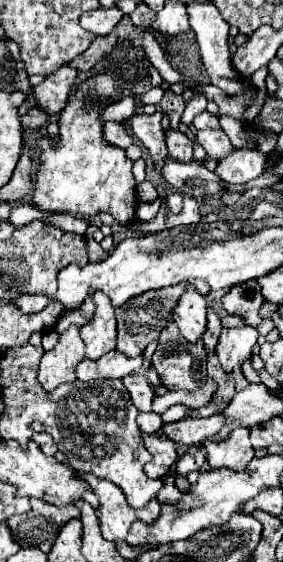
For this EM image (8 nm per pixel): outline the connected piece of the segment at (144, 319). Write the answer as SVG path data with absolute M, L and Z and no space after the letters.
M186 282L182 286L168 286L162 290L152 290L152 292L140 294L138 298L132 298L130 302L116 308L116 320L118 320L118 346L116 346L116 350L122 352L124 356L130 356L130 358L142 356L144 348L152 340L158 340L160 332L164 330L164 326L168 322L172 308L178 304L178 298L188 284L196 284L196 282Z

